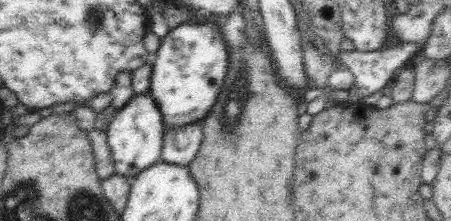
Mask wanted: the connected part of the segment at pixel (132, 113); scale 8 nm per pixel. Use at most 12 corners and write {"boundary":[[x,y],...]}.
{"boundary":[[136,93],[105,131],[115,173],[133,179],[161,161],[165,128]]}

